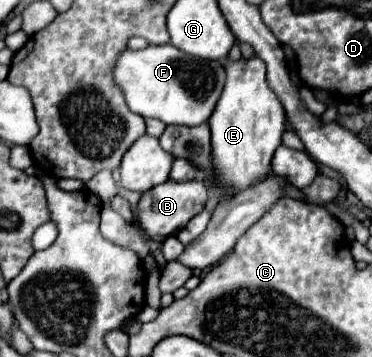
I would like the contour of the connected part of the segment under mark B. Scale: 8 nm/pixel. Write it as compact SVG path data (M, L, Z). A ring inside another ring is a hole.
M166 180L164 184L148 190L142 194L140 204L138 204L138 222L140 228L154 240L164 242L168 236L176 234L180 228L188 224L192 216L204 210L204 204L208 200L208 190L202 180L188 180L188 182L174 182Z

